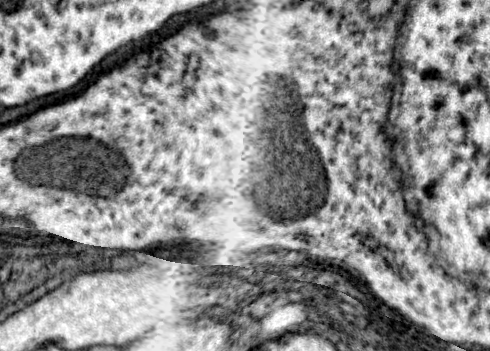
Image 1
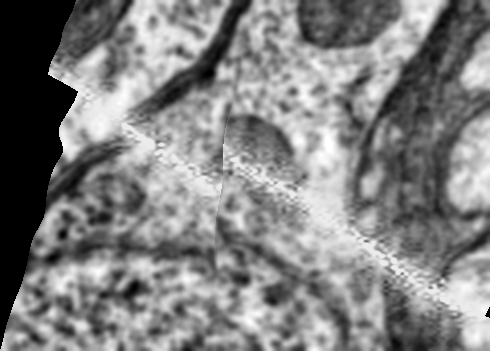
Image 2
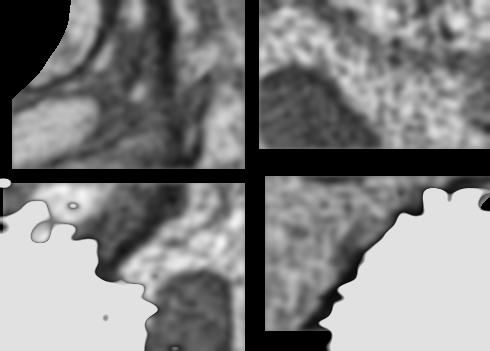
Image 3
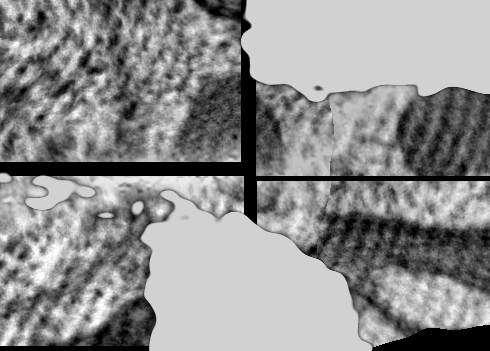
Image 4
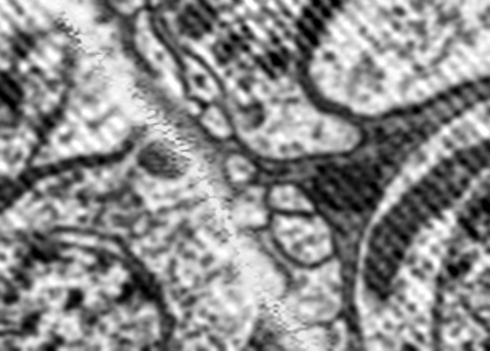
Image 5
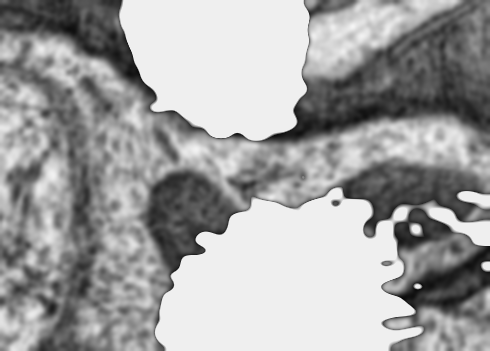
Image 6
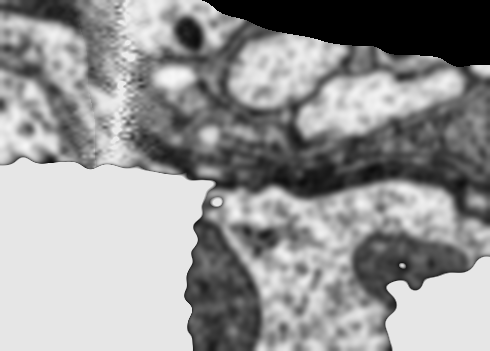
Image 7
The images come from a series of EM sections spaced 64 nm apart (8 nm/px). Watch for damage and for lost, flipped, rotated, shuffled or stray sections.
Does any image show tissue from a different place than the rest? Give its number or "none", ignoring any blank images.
5

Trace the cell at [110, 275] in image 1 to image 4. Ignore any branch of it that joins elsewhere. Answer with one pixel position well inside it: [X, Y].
[437, 302]

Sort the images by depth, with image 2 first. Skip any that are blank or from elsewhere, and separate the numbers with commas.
2, 4, 3, 6, 7, 1

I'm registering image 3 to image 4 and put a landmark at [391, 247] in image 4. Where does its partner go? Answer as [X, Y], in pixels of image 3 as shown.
[113, 222]

